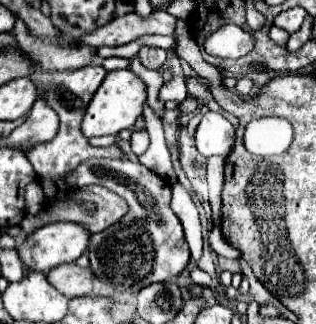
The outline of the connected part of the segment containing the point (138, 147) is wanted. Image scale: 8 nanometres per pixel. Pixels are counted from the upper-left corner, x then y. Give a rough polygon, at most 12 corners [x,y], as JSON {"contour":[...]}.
{"contour":[[134,130],[132,152],[140,156],[148,148],[148,130]]}

